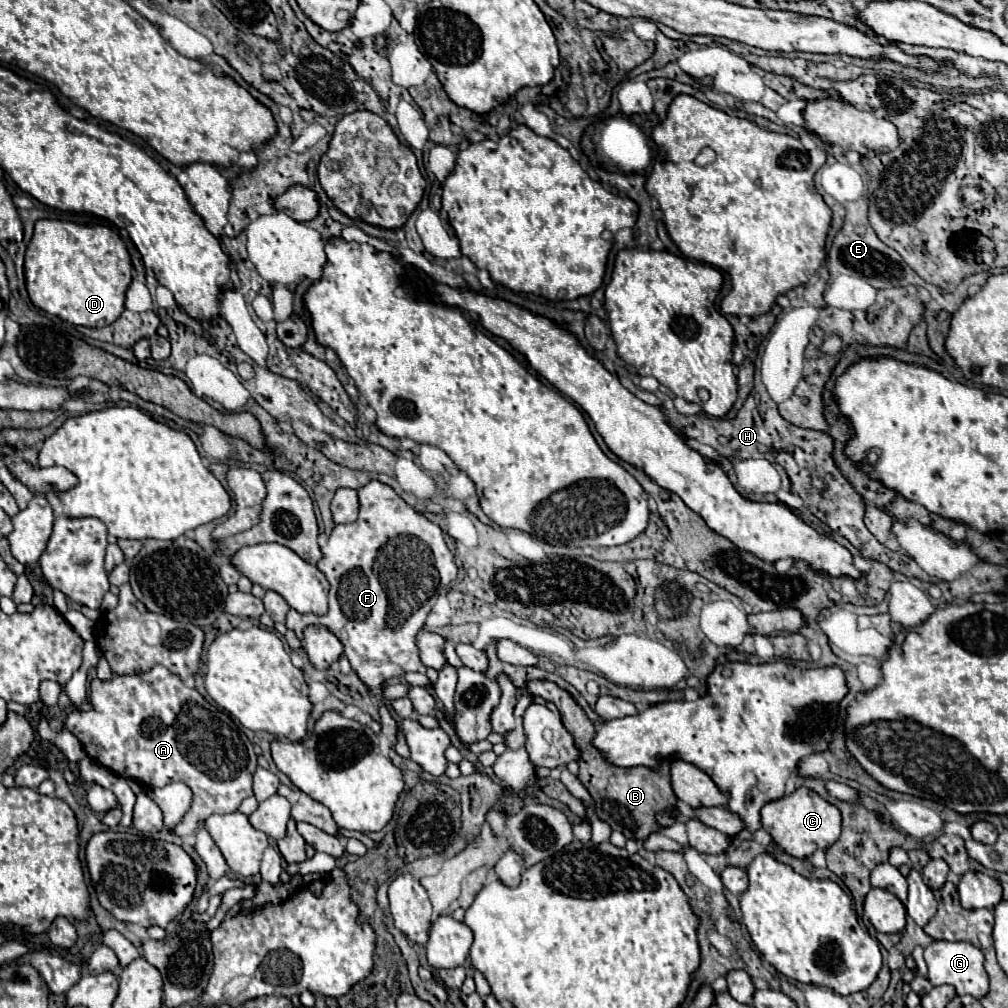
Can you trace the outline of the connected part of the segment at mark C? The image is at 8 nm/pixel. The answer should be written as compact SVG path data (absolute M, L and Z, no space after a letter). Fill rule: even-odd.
M807 787L795 789L791 795L775 799L761 809L761 825L773 837L773 841L793 857L805 859L817 849L827 849L839 839L841 833L841 813L835 805L819 797Z

